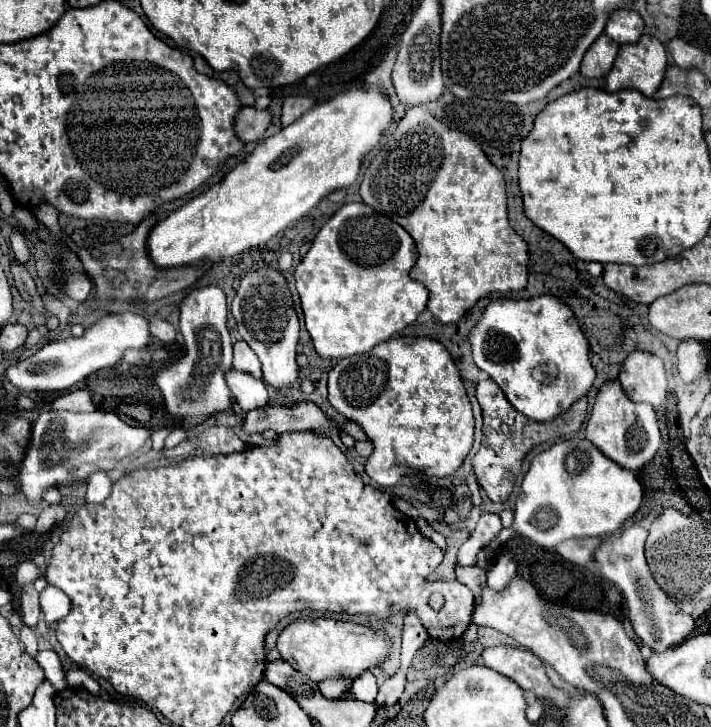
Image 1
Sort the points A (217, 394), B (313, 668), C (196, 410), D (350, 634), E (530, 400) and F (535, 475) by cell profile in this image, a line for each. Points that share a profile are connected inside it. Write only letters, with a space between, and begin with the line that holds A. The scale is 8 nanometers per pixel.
A C
B D
E
F

